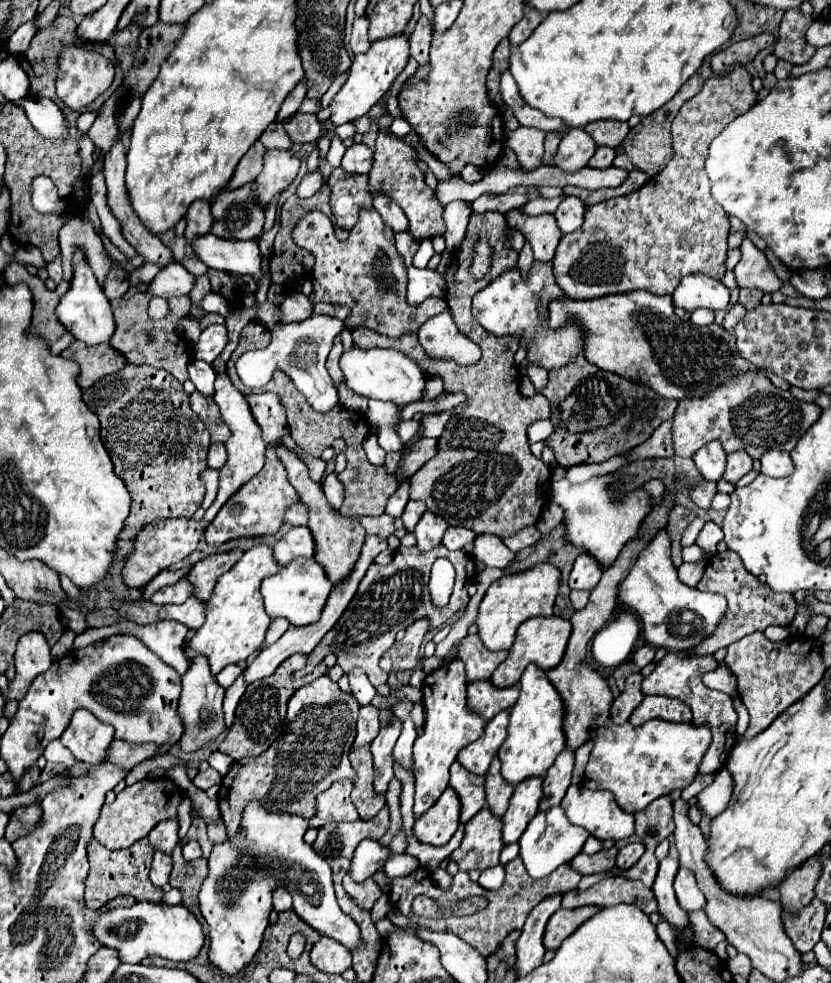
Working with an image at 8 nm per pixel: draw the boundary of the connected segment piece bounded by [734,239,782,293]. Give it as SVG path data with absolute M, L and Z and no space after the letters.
M744 239L742 243L742 259L738 261L734 275L740 287L756 287L766 293L776 293L782 287L782 281L774 275L766 255L758 251L752 241Z

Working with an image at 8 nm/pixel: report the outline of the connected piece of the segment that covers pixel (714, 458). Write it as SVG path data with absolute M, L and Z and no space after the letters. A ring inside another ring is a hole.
M718 441L706 443L692 459L704 479L718 481L722 477L722 469L726 467L726 453Z

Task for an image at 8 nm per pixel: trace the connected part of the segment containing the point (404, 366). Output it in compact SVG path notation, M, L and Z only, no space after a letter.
M352 347L348 353L342 353L340 359L340 367L344 371L344 379L346 385L358 393L358 395L366 395L368 399L382 399L382 401L392 401L398 409L422 401L424 397L424 385L426 385L426 377L424 373L418 369L418 365L392 349L370 349L370 351L362 351L358 347Z

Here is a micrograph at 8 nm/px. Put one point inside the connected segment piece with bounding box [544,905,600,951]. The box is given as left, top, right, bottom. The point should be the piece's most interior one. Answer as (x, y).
(564, 922)

